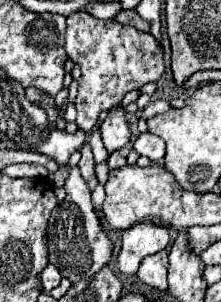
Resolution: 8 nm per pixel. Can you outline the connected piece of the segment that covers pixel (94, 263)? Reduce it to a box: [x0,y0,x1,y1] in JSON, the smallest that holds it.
[47,167,113,283]

